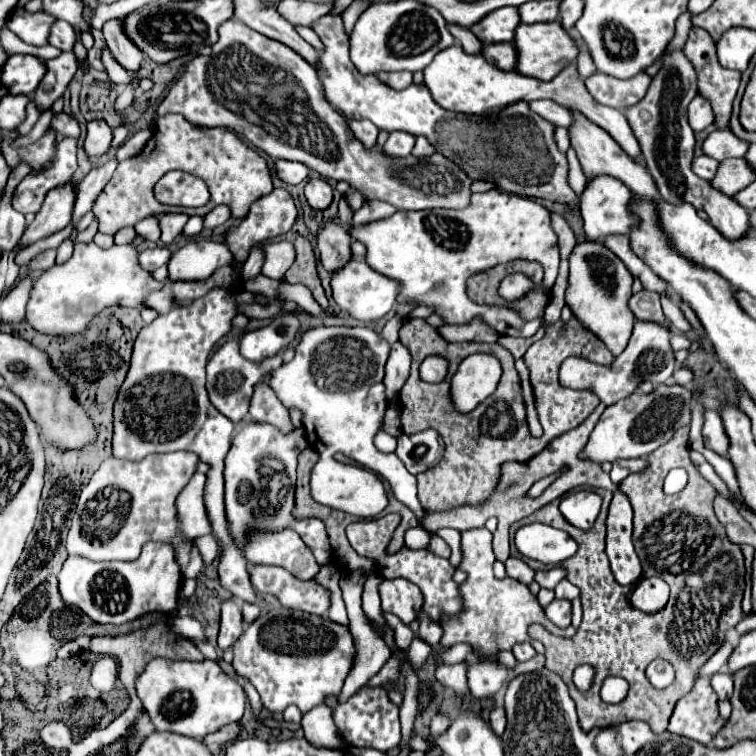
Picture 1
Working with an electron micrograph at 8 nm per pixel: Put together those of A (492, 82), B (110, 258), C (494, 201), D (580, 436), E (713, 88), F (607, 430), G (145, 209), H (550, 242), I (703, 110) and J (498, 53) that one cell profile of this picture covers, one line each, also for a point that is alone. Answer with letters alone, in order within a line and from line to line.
A
B
C H
D
E
F
G
I
J

